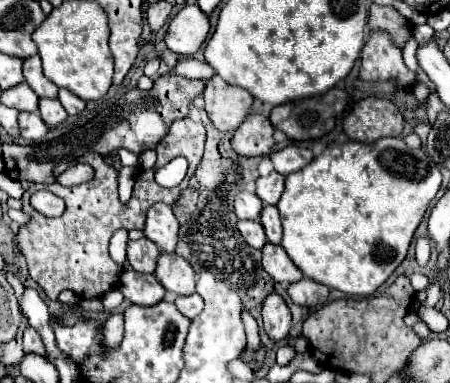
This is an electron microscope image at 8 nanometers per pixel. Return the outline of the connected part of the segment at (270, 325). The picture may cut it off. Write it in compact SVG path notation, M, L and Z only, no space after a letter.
M271 294L263 302L263 326L271 340L283 340L287 338L291 330L291 312L285 304L285 300L279 294Z

